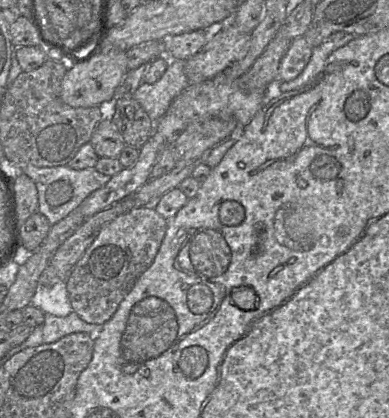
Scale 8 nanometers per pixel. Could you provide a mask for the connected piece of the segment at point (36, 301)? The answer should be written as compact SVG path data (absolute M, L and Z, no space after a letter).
M57 282L52 286L38 285L31 300L31 305L45 314L66 317L73 312L68 296L66 282Z

